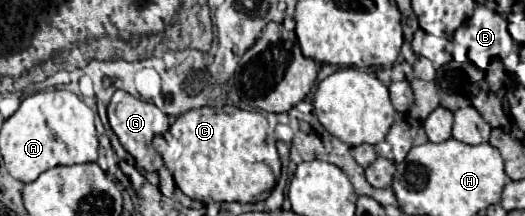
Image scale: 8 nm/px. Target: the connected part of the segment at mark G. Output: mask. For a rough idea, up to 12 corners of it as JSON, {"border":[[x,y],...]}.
{"border":[[116,90],[108,120],[124,150],[146,172],[162,168],[152,138],[168,116]]}

